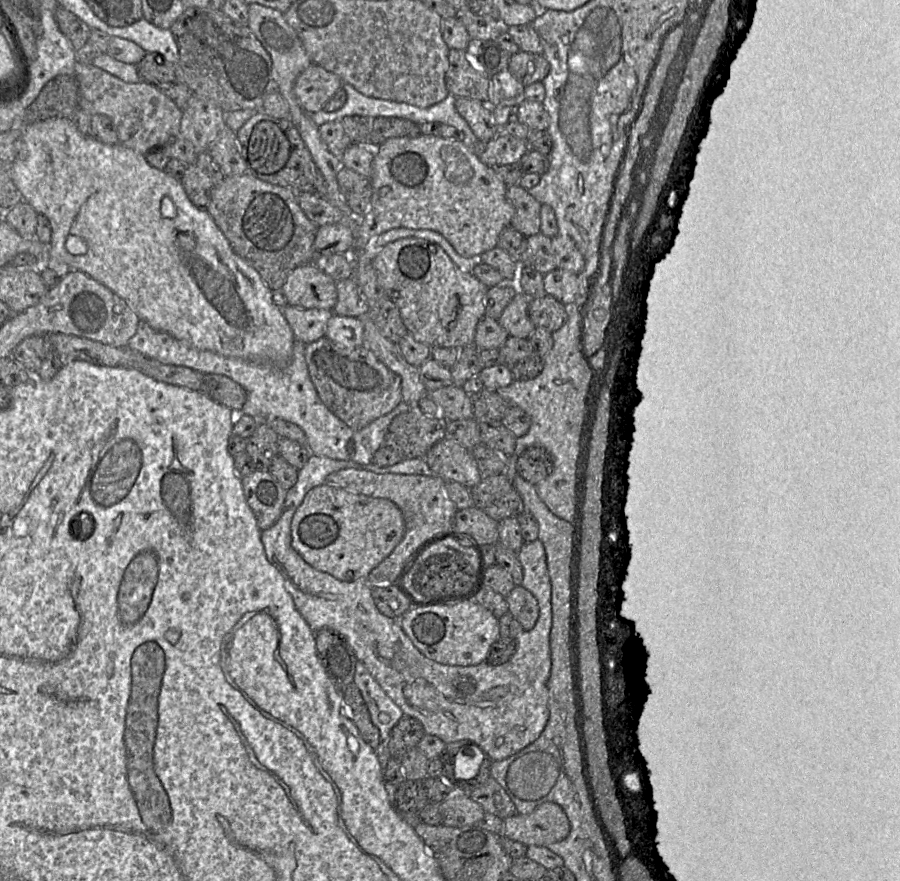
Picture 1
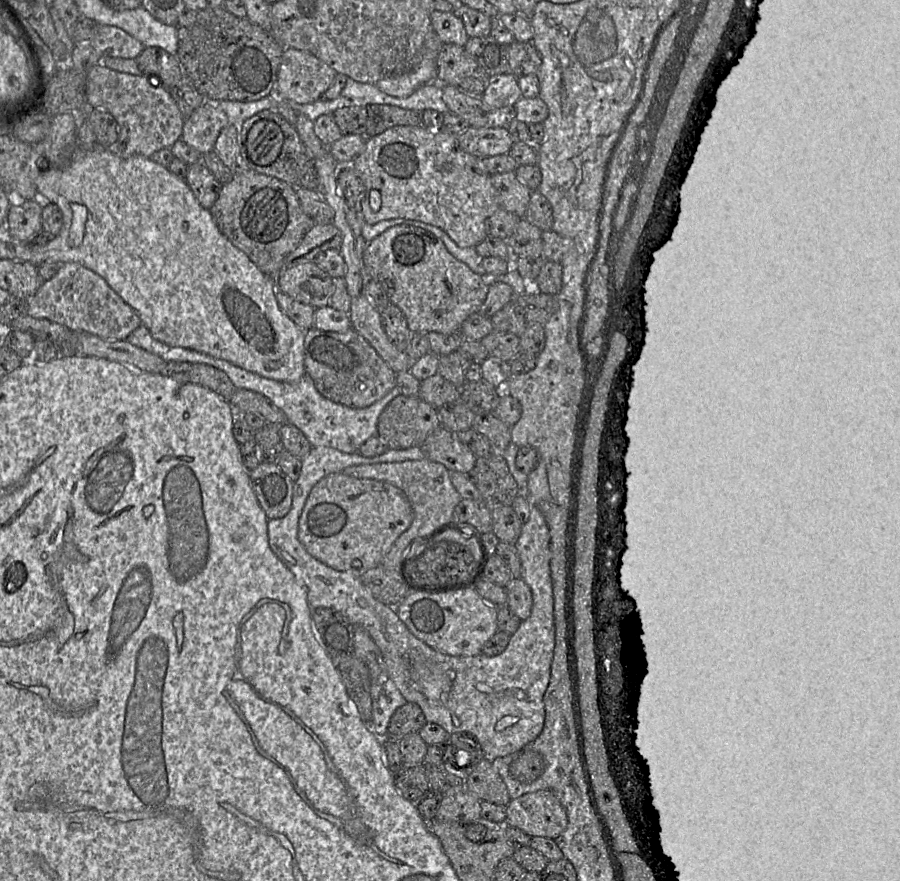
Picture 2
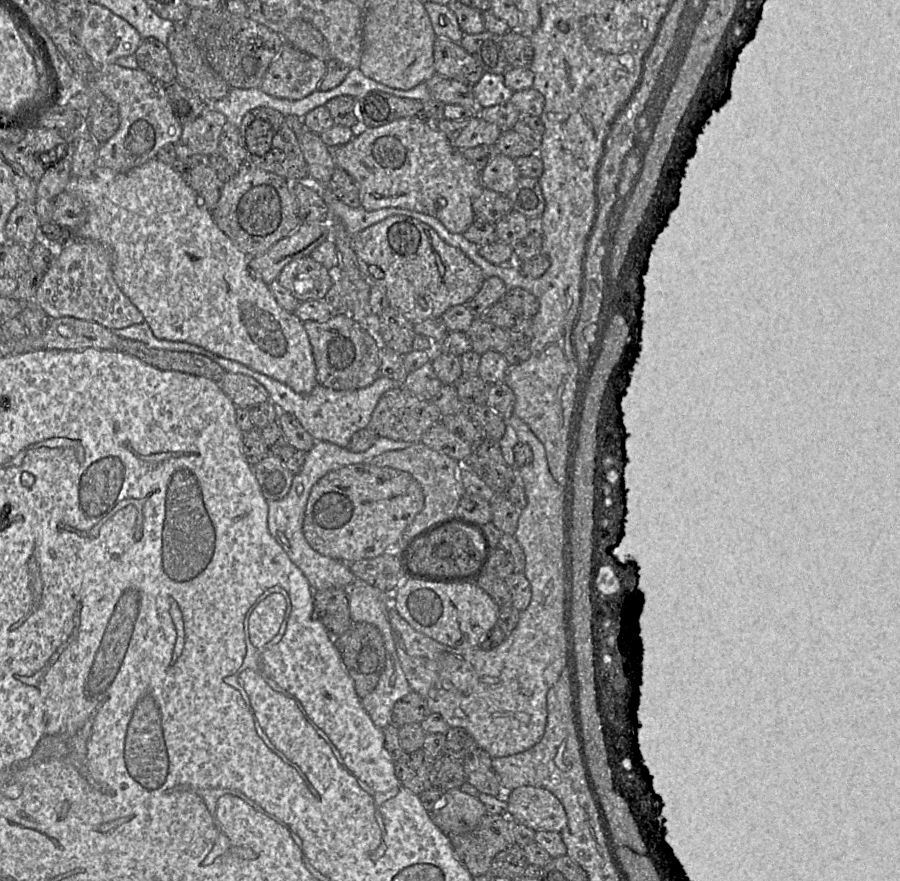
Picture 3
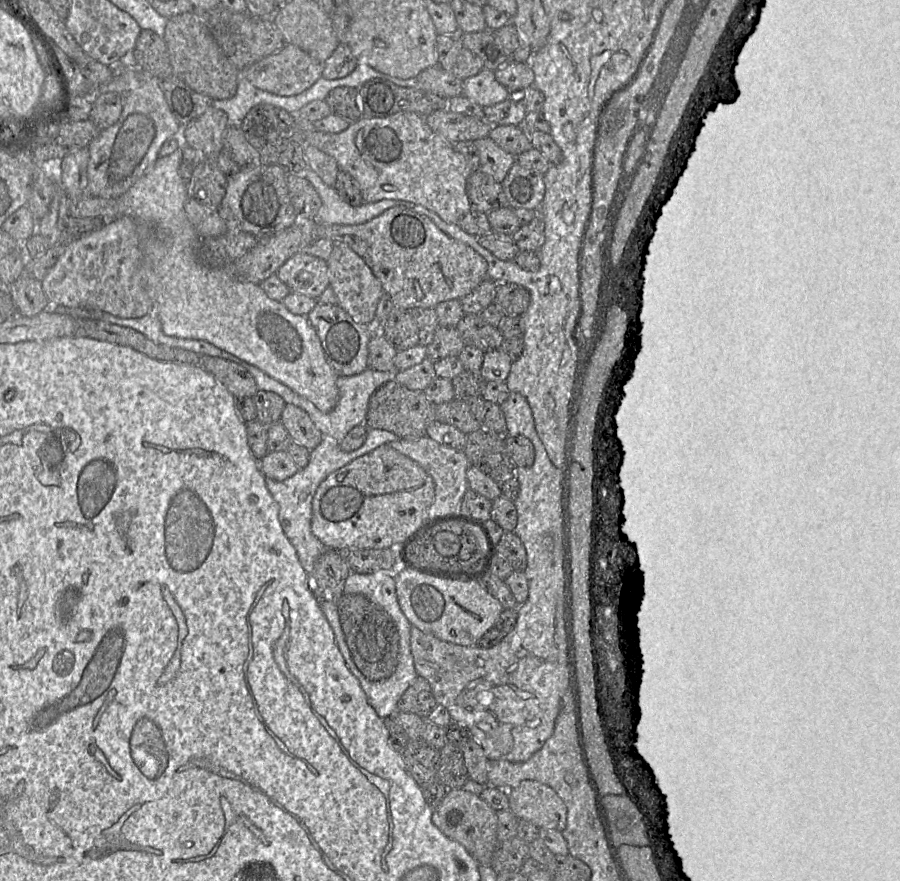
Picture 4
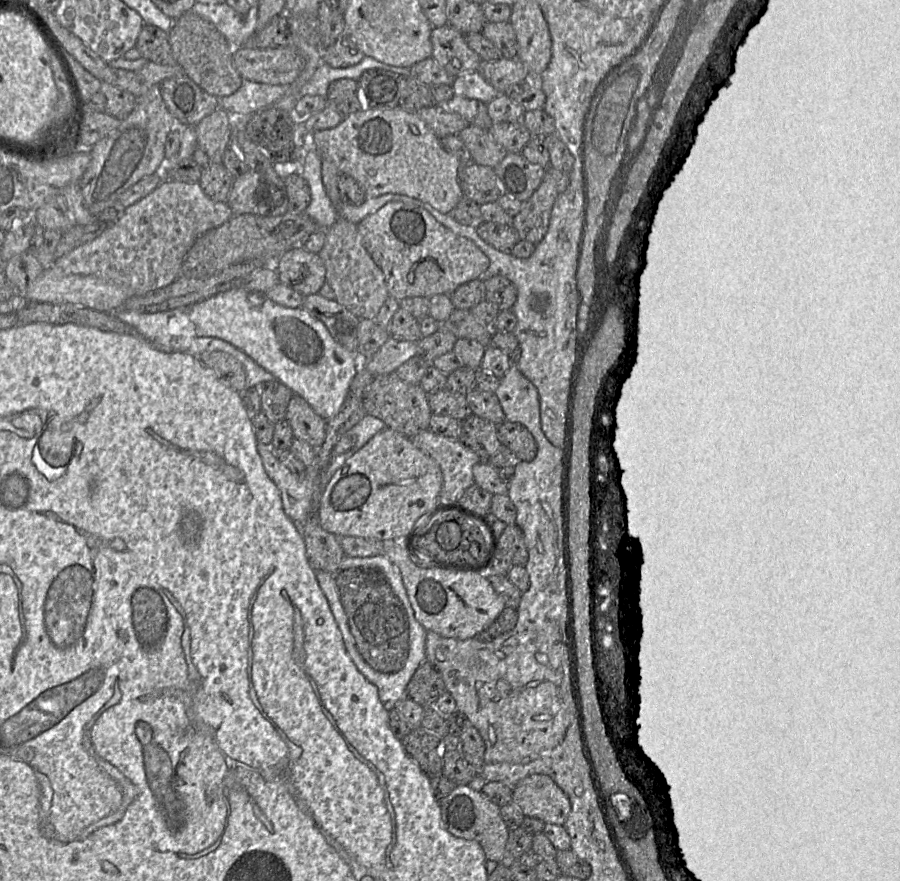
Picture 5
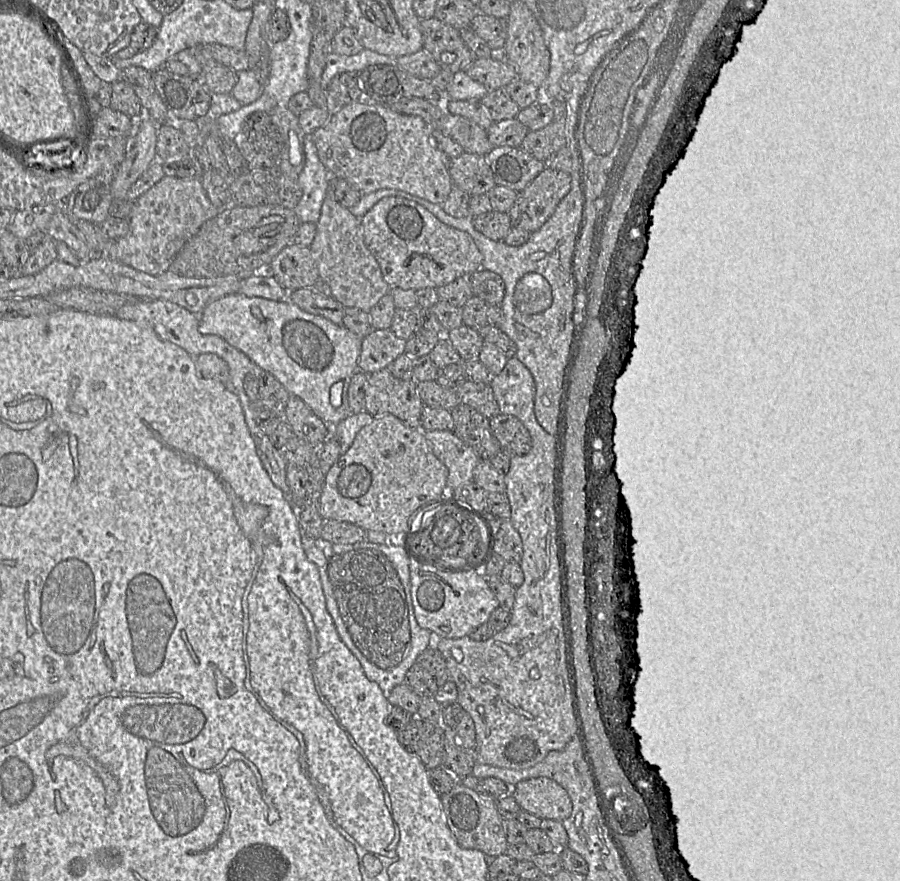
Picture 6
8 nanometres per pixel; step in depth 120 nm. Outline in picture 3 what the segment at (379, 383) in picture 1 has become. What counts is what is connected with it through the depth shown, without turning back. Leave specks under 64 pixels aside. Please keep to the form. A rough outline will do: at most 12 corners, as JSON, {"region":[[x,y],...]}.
{"region":[[336,312],[304,328],[318,384],[362,389],[381,377],[368,323]]}

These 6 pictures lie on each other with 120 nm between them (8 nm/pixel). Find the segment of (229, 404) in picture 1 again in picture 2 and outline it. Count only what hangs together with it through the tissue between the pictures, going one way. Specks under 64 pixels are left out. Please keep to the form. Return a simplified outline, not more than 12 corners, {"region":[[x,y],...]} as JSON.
{"region":[[170,361],[161,374],[206,387],[228,402],[237,390],[225,372]]}

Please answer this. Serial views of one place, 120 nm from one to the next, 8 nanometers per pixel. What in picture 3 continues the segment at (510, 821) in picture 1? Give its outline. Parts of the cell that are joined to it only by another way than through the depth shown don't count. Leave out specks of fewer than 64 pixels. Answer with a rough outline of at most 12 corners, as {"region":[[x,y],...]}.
{"region":[[546,789],[502,796],[507,817],[535,832],[560,832],[567,815]]}

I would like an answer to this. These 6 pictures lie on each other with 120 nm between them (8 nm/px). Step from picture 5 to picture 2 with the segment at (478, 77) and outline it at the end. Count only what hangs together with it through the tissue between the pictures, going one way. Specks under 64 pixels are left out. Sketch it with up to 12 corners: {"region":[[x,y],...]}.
{"region":[[517,77],[489,78],[481,99],[490,110],[514,107],[521,97]]}

